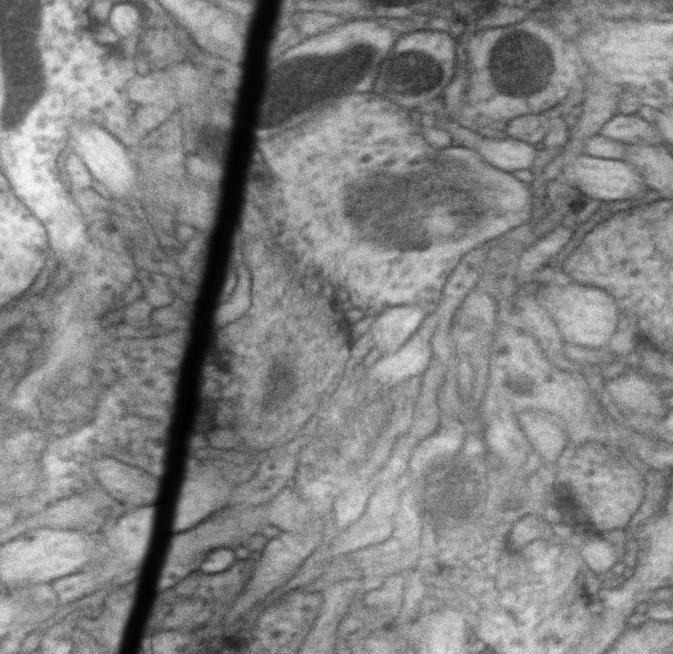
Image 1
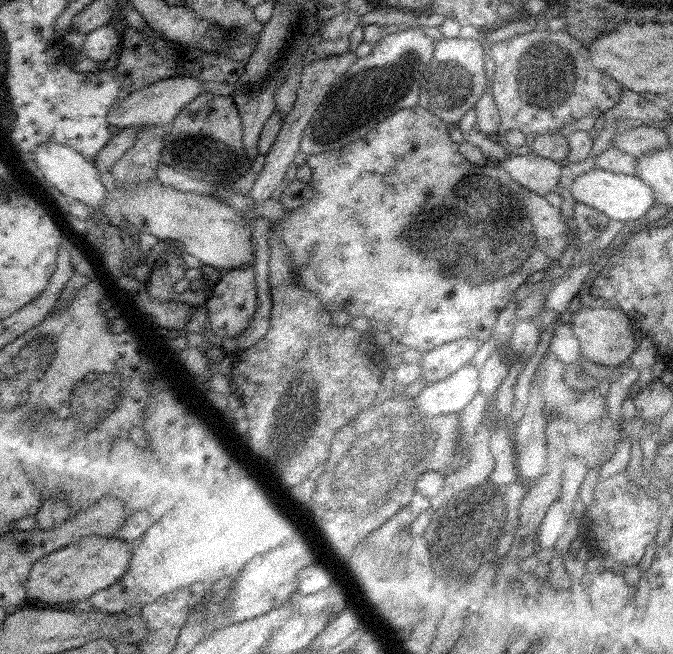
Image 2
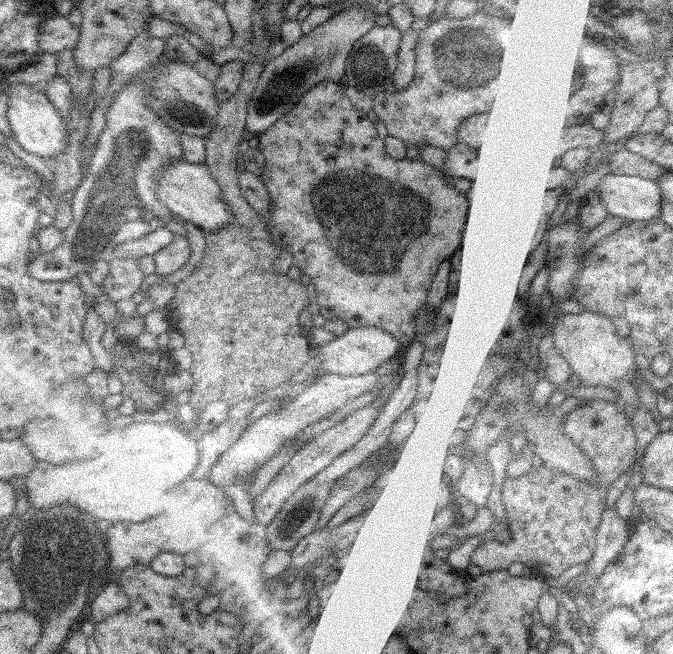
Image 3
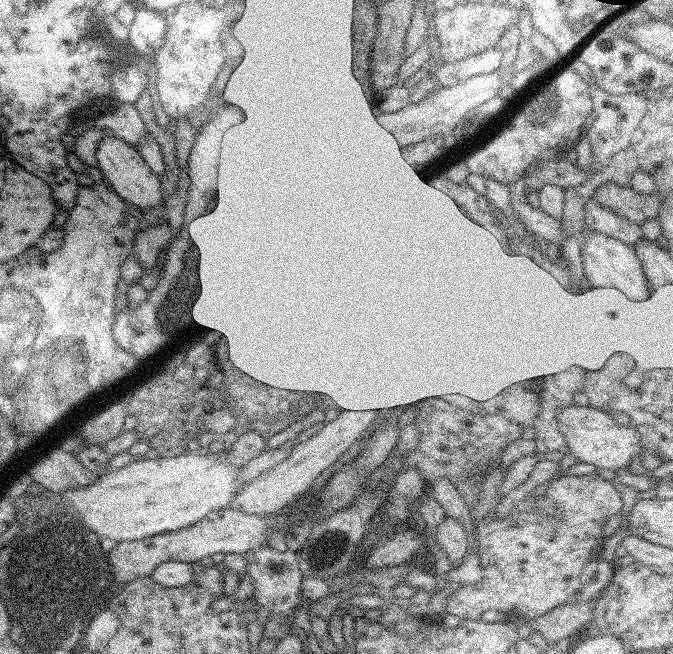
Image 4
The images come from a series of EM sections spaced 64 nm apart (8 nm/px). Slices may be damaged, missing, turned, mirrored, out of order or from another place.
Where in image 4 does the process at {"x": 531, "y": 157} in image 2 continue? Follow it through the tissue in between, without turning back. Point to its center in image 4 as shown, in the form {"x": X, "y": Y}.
{"x": 536, "y": 222}

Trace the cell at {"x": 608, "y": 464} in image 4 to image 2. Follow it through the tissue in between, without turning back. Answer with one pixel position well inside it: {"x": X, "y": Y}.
{"x": 605, "y": 337}

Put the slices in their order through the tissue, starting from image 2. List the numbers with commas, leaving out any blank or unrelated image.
2, 1, 3, 4

